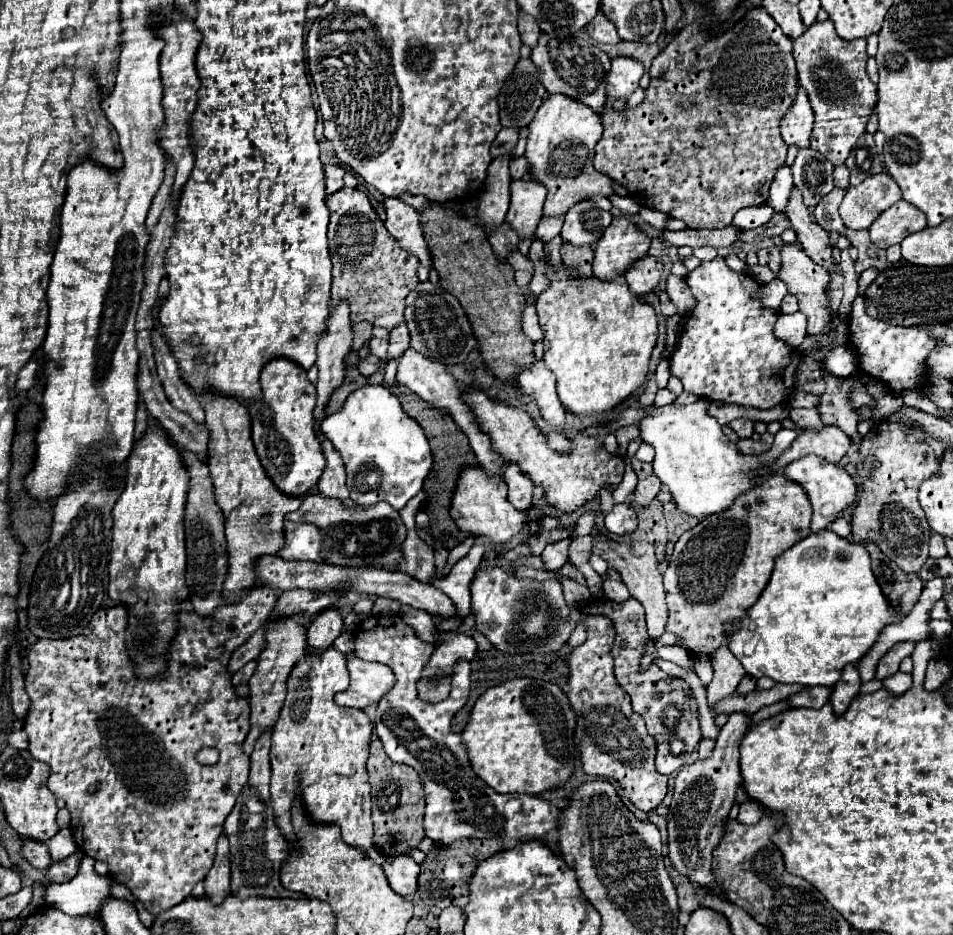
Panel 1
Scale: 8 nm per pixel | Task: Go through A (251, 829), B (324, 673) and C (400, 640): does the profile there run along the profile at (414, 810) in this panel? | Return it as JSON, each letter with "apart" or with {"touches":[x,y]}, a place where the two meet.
{"A":"apart","B":{"touches":[369,790]},"C":{"touches":[415,771]}}

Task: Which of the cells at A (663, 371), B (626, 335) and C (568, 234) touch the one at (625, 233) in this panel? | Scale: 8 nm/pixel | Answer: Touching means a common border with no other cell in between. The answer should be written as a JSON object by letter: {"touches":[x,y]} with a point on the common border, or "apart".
{"A":"apart","B":{"touches":[606,281]},"C":{"touches":[603,232]}}

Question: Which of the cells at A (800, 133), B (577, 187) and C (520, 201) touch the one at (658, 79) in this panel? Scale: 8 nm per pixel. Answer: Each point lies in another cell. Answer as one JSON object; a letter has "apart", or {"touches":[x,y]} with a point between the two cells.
{"A":{"touches":[783,116]},"B":{"touches":[593,154]},"C":"apart"}

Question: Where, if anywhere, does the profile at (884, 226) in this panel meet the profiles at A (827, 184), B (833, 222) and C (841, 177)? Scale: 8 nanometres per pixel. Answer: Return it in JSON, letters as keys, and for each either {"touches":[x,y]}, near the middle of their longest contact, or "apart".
{"A":"apart","B":"apart","C":"apart"}

